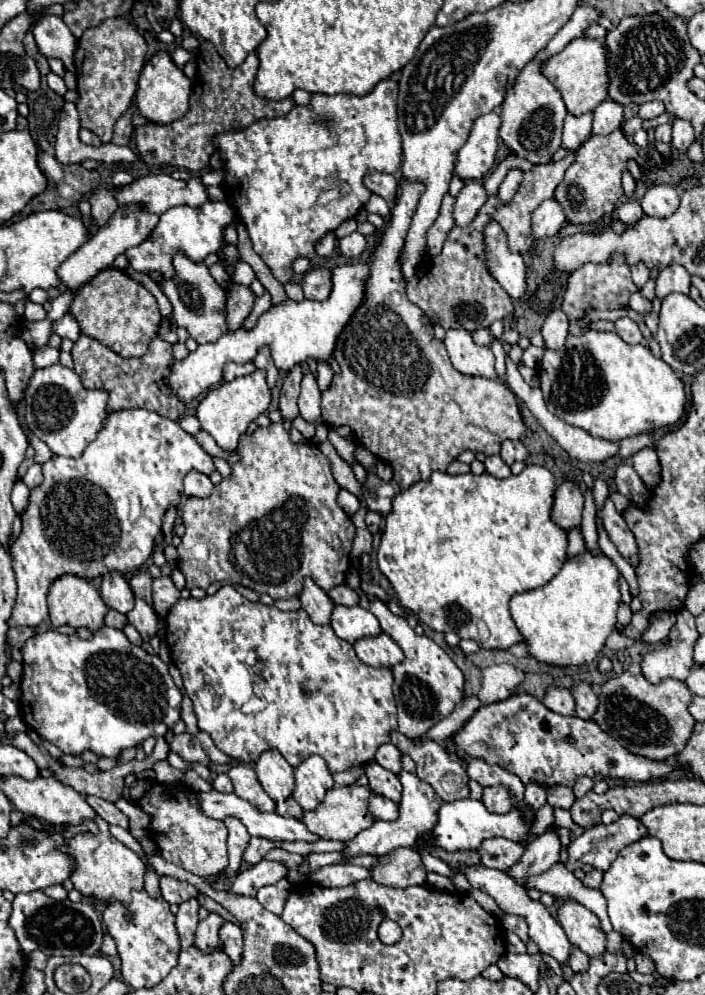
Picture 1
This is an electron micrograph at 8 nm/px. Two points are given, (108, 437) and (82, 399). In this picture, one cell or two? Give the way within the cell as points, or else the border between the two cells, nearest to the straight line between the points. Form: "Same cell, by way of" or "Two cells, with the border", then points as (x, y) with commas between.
Two cells, with the border (54, 455), (69, 458), (79, 458), (79, 456), (82, 456), (87, 446), (97, 439), (110, 413)

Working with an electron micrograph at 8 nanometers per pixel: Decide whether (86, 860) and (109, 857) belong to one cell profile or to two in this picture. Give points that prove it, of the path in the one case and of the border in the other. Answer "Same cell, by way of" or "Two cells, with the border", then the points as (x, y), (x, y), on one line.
Same cell, by way of (92, 869)

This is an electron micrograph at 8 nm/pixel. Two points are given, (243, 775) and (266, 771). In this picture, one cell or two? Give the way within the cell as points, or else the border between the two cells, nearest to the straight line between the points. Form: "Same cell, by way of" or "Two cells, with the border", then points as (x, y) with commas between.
Two cells, with the border (253, 766), (255, 772), (257, 773), (257, 778), (259, 779), (261, 786), (263, 787), (263, 790), (265, 790), (265, 792), (276, 803)

